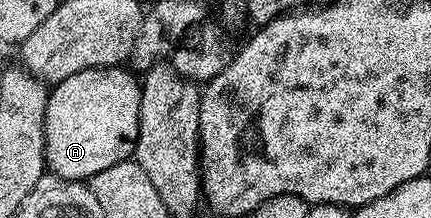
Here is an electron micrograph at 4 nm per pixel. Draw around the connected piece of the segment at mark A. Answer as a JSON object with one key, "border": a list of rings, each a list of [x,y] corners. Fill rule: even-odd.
{"border":[[[108,67],[105,69],[86,69],[85,71],[77,71],[77,75],[69,75],[69,79],[61,79],[54,82],[50,86],[47,95],[47,106],[45,107],[45,123],[43,130],[45,131],[45,151],[43,152],[43,160],[46,168],[50,170],[54,176],[64,177],[66,181],[86,182],[93,175],[97,175],[97,171],[105,171],[105,167],[113,167],[117,163],[128,160],[134,154],[135,144],[137,143],[137,135],[139,134],[139,116],[141,115],[141,81],[138,76],[130,68],[127,67]]]}

